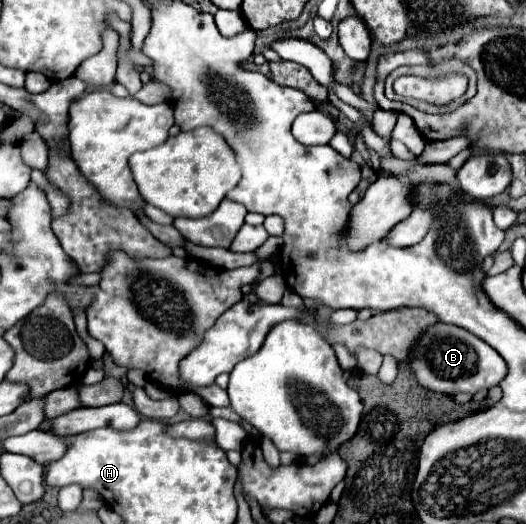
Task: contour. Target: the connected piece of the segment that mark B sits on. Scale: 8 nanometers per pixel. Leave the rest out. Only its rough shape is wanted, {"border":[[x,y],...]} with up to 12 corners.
{"border":[[441,321],[407,365],[421,387],[477,393],[507,373],[503,357]]}

